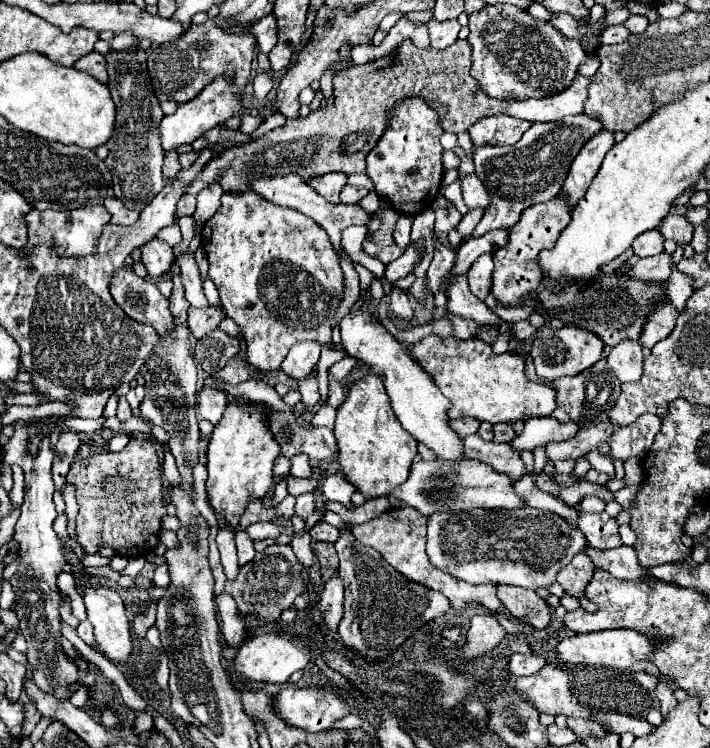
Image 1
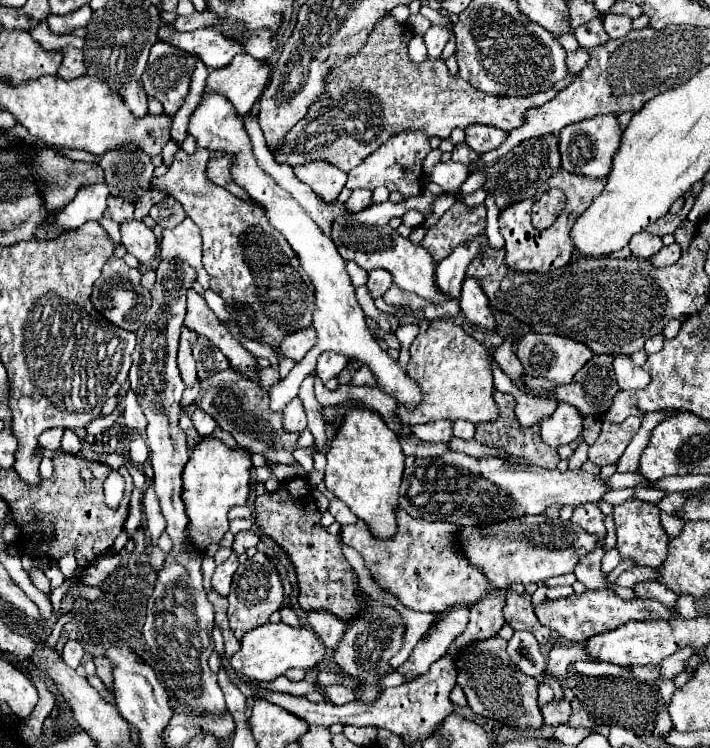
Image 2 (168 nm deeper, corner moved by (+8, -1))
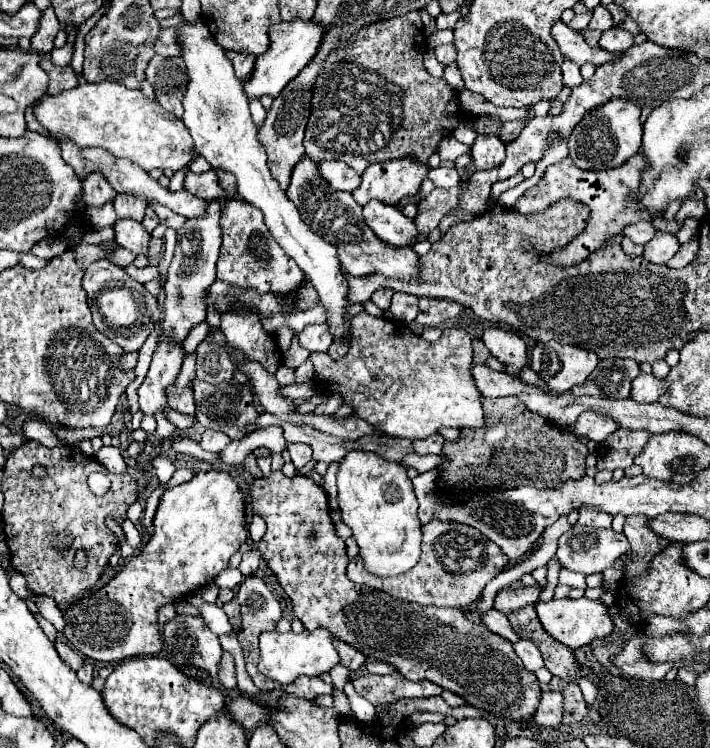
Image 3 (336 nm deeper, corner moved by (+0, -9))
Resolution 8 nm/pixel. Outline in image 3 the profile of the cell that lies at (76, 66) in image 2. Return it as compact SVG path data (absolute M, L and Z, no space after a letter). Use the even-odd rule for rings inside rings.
M42 59L40 67L50 75L50 85L48 85L48 95L56 95L66 89L74 89L80 83L80 75L72 69L72 65L58 67L50 59Z

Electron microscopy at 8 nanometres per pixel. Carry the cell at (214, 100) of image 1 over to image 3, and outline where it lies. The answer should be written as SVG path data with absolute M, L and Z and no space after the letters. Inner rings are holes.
M282 21L282 23L272 25L268 53L256 57L252 75L242 83L248 99L262 99L264 95L276 97L284 89L284 85L290 79L294 79L300 73L300 69L304 69L308 59L316 55L322 33L324 29L312 21L288 21L288 23Z

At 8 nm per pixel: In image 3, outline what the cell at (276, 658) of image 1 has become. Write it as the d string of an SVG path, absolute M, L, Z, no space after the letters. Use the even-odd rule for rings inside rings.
M314 629L314 631L302 631L302 633L262 633L260 635L260 663L258 671L268 677L270 681L276 681L278 685L290 685L300 675L318 677L320 673L328 673L334 665L338 665L340 657L332 645L332 635L326 629Z

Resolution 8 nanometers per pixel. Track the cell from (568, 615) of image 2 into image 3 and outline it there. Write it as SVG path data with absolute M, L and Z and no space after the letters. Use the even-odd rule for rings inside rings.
M588 597L580 599L552 599L548 603L536 603L536 613L542 627L560 643L566 643L572 651L590 645L594 639L606 639L614 631L614 619L610 617L608 605L602 601L592 601Z

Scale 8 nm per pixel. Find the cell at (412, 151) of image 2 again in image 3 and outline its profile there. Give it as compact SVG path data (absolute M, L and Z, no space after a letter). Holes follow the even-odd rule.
M412 157L376 163L362 173L362 183L352 195L360 205L366 205L370 199L396 205L402 197L418 195L428 171L430 167L426 163L414 161Z

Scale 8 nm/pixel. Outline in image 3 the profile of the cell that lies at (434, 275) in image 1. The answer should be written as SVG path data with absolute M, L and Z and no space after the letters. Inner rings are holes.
M304 161L296 165L292 171L292 183L286 189L288 197L292 197L294 205L300 209L304 221L320 233L326 241L332 241L338 249L338 257L342 261L342 269L352 277L368 277L374 273L380 273L388 279L400 279L400 281L412 281L420 279L420 257L412 247L394 247L384 243L376 233L366 225L360 205L354 201L352 193L336 193L334 189L328 189L320 177L316 177L316 163Z

